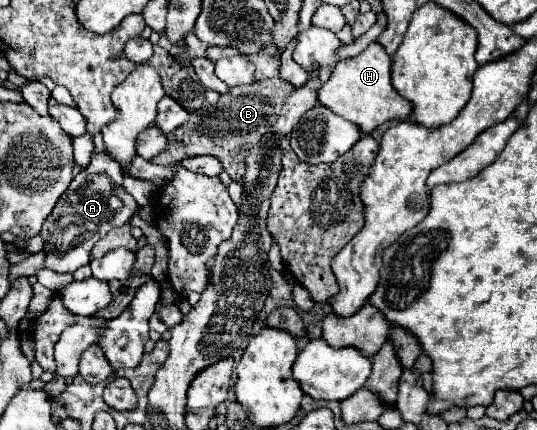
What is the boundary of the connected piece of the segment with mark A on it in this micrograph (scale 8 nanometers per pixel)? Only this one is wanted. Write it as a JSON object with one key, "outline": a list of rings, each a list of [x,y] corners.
{"outline":[[[99,152],[93,156],[91,164],[81,170],[63,192],[55,208],[51,210],[39,236],[43,238],[45,268],[59,274],[73,274],[77,268],[87,266],[91,260],[93,244],[103,238],[111,228],[123,226],[139,210],[135,198],[121,188],[123,172],[109,154]]]}

